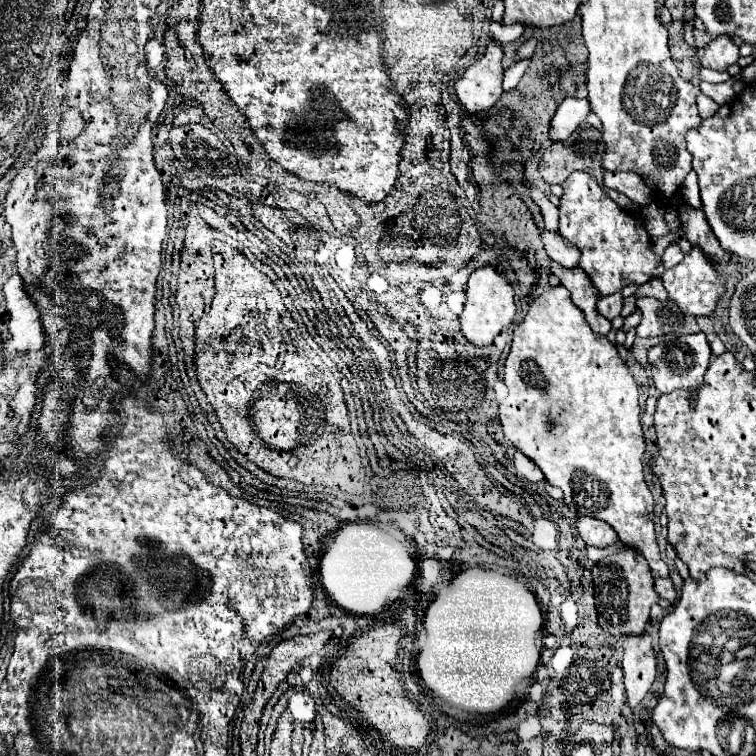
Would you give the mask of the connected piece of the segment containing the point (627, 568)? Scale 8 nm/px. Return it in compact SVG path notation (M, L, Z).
M623 546L619 554L601 558L593 566L591 574L593 574L595 608L599 614L599 626L607 630L611 636L645 632L645 624L649 622L649 610L659 600L659 596L653 590L653 574L647 566L647 560L631 546Z

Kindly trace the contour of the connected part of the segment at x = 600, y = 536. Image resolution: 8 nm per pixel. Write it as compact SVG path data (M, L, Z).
M581 516L577 520L577 530L579 530L579 536L585 540L585 544L589 546L597 546L597 548L605 548L609 544L615 544L619 542L615 530L611 530L611 526L607 526L607 522L599 522L595 518L589 518L589 516Z

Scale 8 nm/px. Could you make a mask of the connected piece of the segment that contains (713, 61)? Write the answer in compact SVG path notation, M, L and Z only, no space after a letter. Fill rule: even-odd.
M717 36L703 48L701 66L725 72L729 66L733 66L739 58L739 46L733 42L731 36Z

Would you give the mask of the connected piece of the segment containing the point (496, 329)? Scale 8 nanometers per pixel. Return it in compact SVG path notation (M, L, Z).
M485 266L479 268L471 274L467 288L465 288L465 310L459 316L459 328L463 332L463 336L467 338L469 344L481 348L481 346L489 346L493 344L493 338L507 326L513 322L515 316L515 294L513 294L513 286L509 284L507 276L503 276L501 270L493 268L493 266Z

